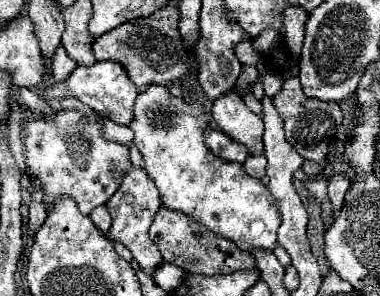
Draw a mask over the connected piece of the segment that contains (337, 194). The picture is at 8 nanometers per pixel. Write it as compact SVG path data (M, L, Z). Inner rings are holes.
M346 173L332 175L332 179L328 183L328 195L330 195L330 201L334 205L334 211L340 211L340 207L344 203L344 193L350 185L352 185L352 179Z

